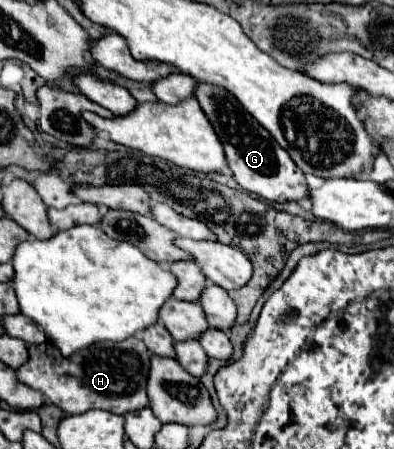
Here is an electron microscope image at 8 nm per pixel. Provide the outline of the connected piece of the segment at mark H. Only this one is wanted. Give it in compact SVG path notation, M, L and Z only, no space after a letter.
M139 337L125 341L99 341L83 355L63 357L53 343L29 345L29 361L17 369L19 381L45 395L45 401L57 405L67 415L87 413L91 409L103 409L115 415L133 413L149 407L147 377L149 377L151 353Z

